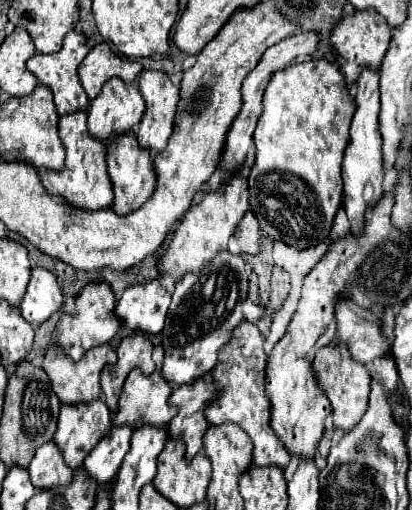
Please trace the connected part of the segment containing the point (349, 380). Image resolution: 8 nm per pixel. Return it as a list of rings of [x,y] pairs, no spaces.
[[[328,344],[318,350],[312,372],[316,376],[318,386],[324,390],[326,398],[332,406],[332,420],[334,428],[340,428],[342,432],[354,430],[354,426],[362,420],[362,416],[368,410],[368,394],[370,394],[370,370],[364,364],[358,364],[352,360],[348,348],[344,344]]]

